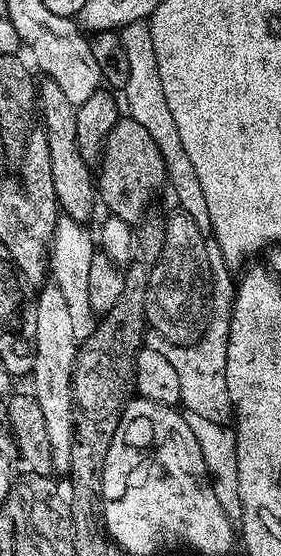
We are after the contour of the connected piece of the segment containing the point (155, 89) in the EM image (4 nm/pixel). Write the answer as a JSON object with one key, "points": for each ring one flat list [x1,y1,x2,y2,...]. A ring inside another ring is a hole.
{"points":[[147,20,135,21,119,30,119,34,122,48,126,50,126,59,130,63,130,79,126,79,126,87,122,91,127,116,142,123,142,127,150,131,150,139,158,143,158,151,162,151,164,156,166,181,169,186,172,184,172,189,176,192,179,212,194,219,194,227,198,227,200,233,211,234,210,210,206,208,206,195,202,195,202,183,198,183,198,175,194,175,194,163,190,163,186,151,182,151,182,139,178,139,178,127,174,127,174,115,170,115,170,103,166,103,166,95,162,91,151,24]]}

